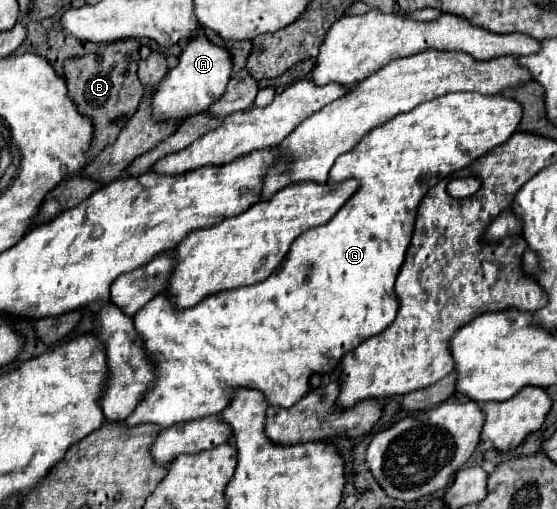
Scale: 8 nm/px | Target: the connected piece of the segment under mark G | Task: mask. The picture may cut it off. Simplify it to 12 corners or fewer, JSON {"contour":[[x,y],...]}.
{"contour":[[446,94],[336,158],[360,188],[264,282],[136,314],[124,424],[294,406],[394,322],[418,204],[522,106]]}

